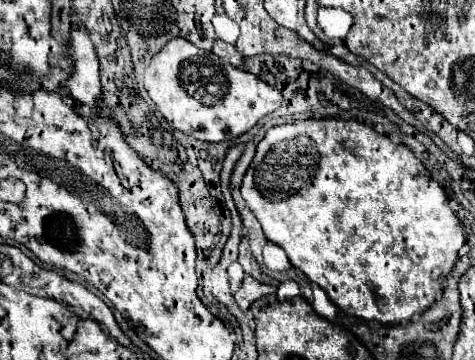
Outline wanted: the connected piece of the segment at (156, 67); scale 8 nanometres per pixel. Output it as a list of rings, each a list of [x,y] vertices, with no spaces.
[[[184,37],[170,39],[152,57],[144,71],[144,87],[156,109],[174,129],[200,141],[240,137],[282,105],[278,89],[248,71],[232,67],[218,55],[192,45]]]

